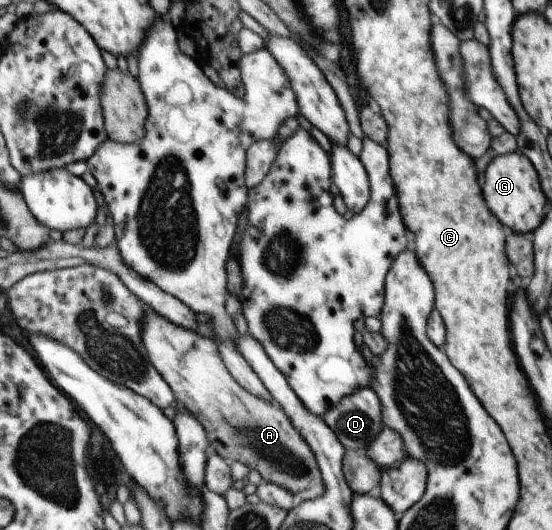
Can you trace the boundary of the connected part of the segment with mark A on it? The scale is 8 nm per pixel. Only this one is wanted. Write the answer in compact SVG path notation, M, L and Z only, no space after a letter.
M148 307L147 314L142 318L142 336L143 346L146 348L153 368L159 370L159 376L167 380L171 388L175 388L177 408L179 410L187 408L202 424L210 444L210 451L219 454L227 461L241 461L258 472L265 480L280 485L292 495L298 494L299 500L314 499L326 491L315 453L306 443L305 438L293 427L283 408L274 401L263 401L245 392L229 376L219 357L215 340L203 337L202 333L195 333L194 330L171 324Z

